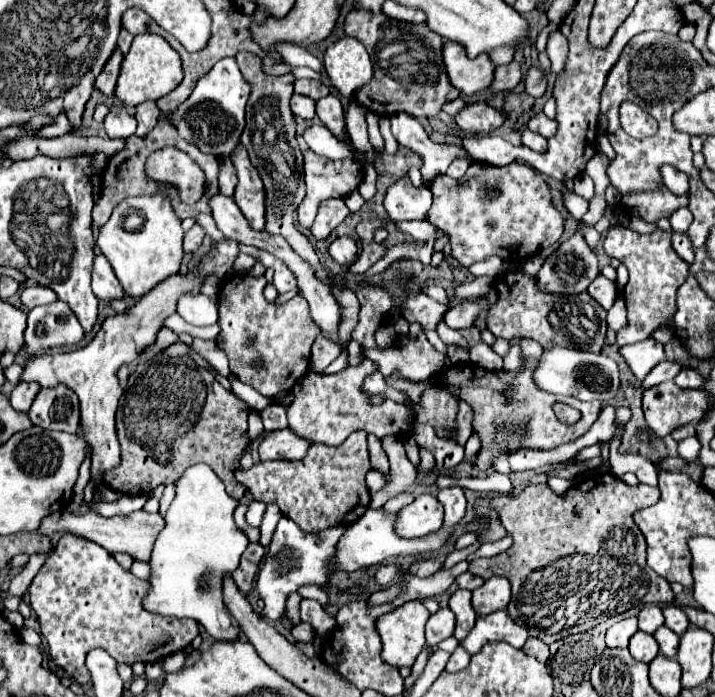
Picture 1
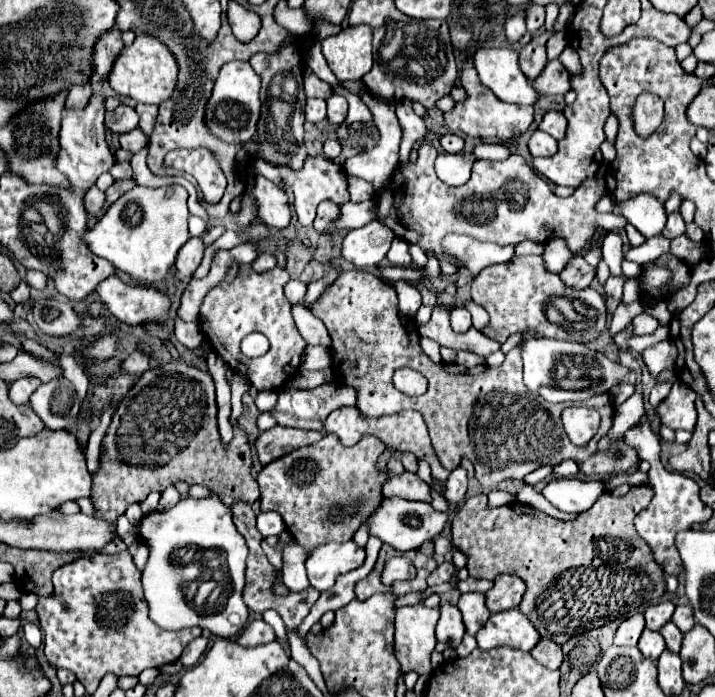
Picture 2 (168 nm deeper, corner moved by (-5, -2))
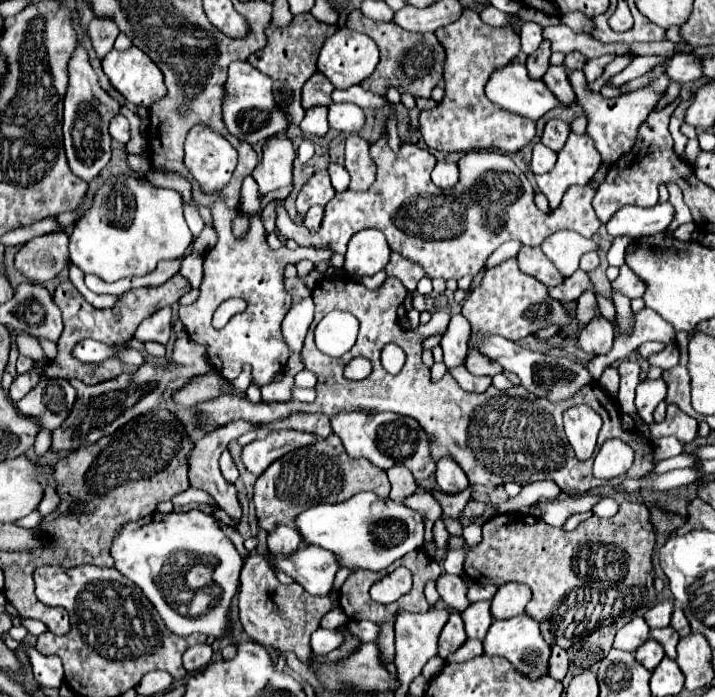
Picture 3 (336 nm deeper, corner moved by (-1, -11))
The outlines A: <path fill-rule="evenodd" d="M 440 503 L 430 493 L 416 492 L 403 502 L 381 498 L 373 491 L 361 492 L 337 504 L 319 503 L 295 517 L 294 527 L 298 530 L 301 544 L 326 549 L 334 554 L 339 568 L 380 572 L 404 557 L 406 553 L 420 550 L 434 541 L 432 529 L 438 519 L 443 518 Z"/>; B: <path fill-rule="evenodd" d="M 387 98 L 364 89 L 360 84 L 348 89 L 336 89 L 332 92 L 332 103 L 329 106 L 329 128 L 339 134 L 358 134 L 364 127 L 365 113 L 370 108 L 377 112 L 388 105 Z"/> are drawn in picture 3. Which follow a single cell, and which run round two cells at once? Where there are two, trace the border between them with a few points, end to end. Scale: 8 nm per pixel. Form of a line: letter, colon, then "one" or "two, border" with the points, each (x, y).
A: two, border (403, 503), (415, 510), (423, 521), (425, 534), (423, 545)
B: two, border (332, 102), (350, 102), (363, 109)

